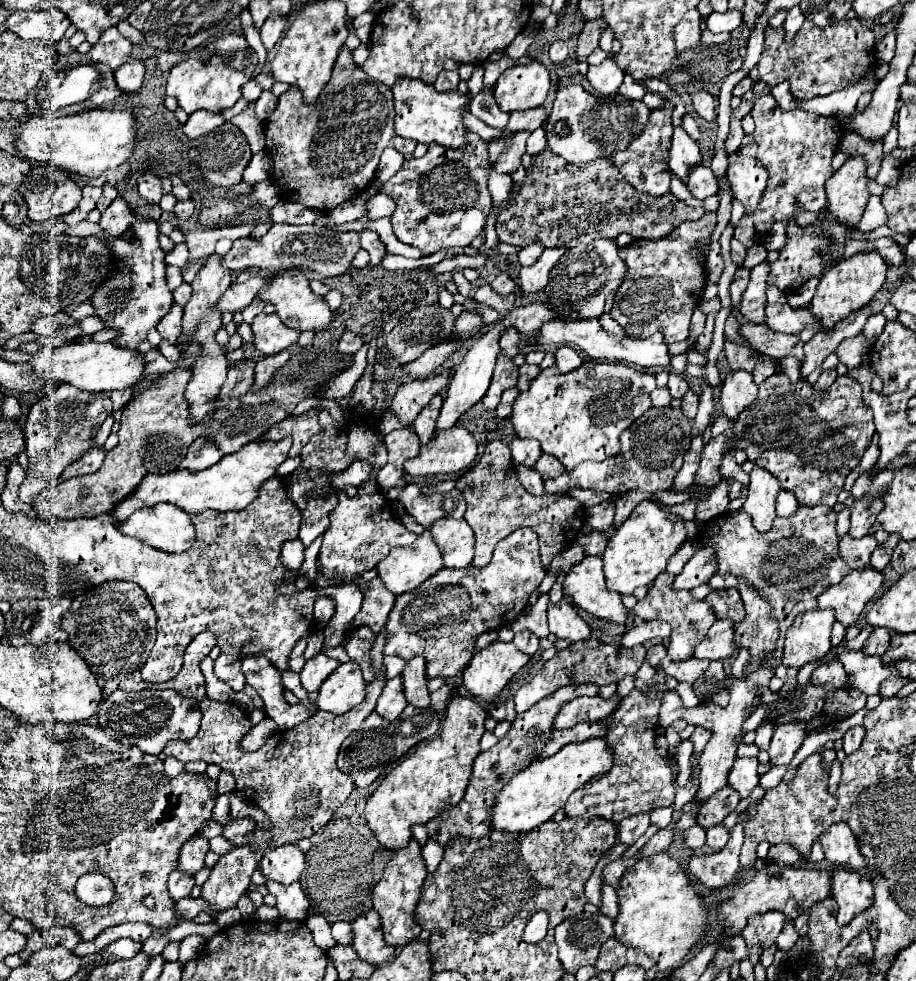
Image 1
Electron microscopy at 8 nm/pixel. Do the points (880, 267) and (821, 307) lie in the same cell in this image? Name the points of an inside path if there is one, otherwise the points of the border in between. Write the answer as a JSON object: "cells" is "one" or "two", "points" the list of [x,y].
{"cells":"one","points":[[851,283]]}

